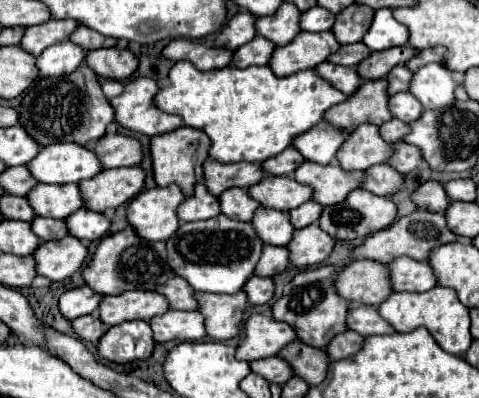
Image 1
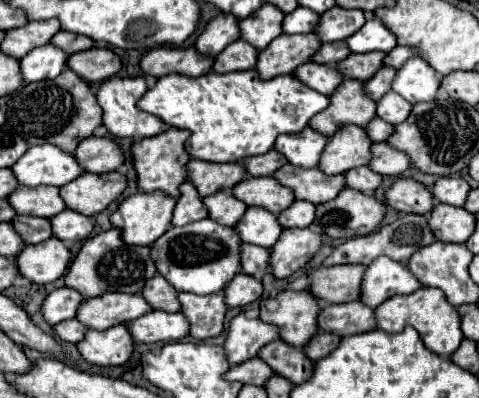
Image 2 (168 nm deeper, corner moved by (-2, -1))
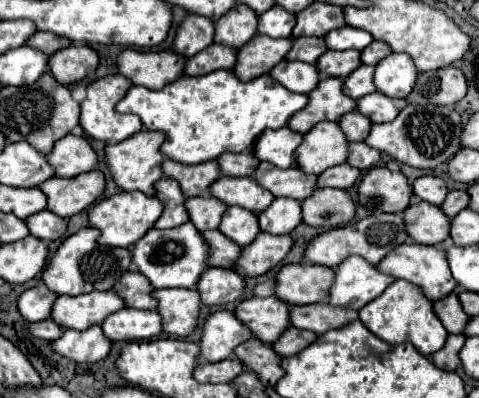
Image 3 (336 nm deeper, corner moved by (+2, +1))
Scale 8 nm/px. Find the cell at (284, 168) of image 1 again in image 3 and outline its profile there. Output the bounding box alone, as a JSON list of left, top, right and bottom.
[216,150,260,176]

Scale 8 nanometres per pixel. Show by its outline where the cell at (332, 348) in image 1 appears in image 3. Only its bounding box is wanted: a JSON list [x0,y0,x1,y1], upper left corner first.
[272,326,316,356]

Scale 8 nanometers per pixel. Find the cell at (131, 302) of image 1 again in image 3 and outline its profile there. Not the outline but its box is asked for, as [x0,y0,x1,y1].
[50,292,124,330]

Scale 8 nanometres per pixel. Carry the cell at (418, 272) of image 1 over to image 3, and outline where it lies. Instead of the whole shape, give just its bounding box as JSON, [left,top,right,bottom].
[328,256,394,310]

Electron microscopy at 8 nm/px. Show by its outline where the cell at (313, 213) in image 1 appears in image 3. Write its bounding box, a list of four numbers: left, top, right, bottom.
[258,198,302,234]

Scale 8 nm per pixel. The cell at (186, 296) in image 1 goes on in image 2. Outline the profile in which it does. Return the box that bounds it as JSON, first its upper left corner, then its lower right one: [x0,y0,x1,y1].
[142,274,180,312]

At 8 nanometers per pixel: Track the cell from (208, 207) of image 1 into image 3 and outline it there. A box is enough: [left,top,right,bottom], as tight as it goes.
[156,178,188,230]

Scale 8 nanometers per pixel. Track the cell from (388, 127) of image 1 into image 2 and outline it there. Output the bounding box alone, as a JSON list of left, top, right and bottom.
[366,118,394,142]

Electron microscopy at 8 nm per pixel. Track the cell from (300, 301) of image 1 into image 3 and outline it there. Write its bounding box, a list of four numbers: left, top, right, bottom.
[236,296,290,344]

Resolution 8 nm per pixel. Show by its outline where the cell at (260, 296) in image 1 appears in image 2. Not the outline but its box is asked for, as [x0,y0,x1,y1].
[224,274,264,308]

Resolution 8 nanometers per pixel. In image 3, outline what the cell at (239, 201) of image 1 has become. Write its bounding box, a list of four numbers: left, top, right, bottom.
[186,196,226,232]

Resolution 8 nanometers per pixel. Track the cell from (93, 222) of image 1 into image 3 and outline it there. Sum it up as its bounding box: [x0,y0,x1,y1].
[26,210,66,240]

